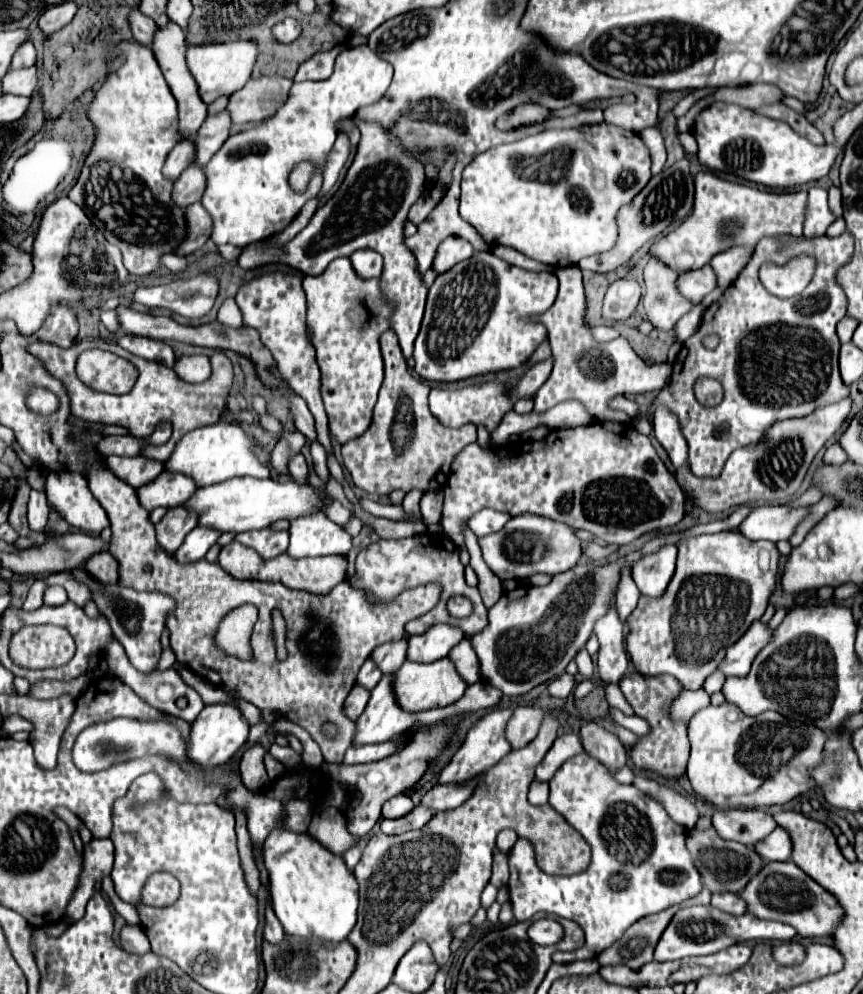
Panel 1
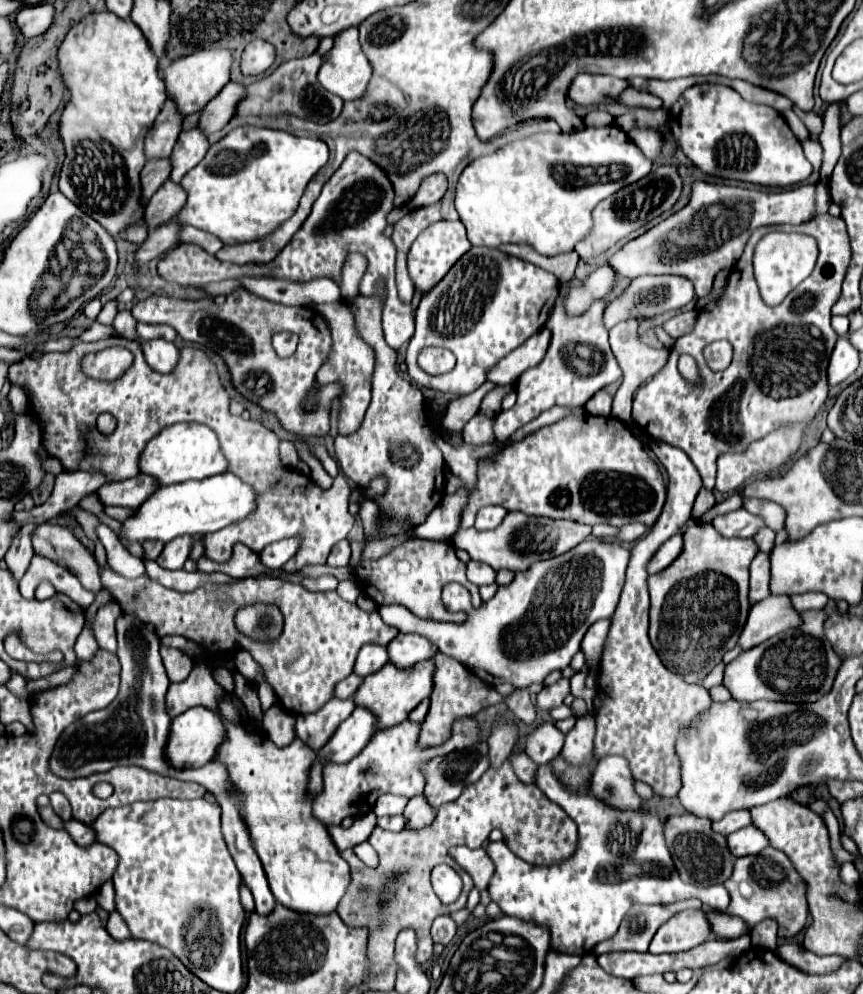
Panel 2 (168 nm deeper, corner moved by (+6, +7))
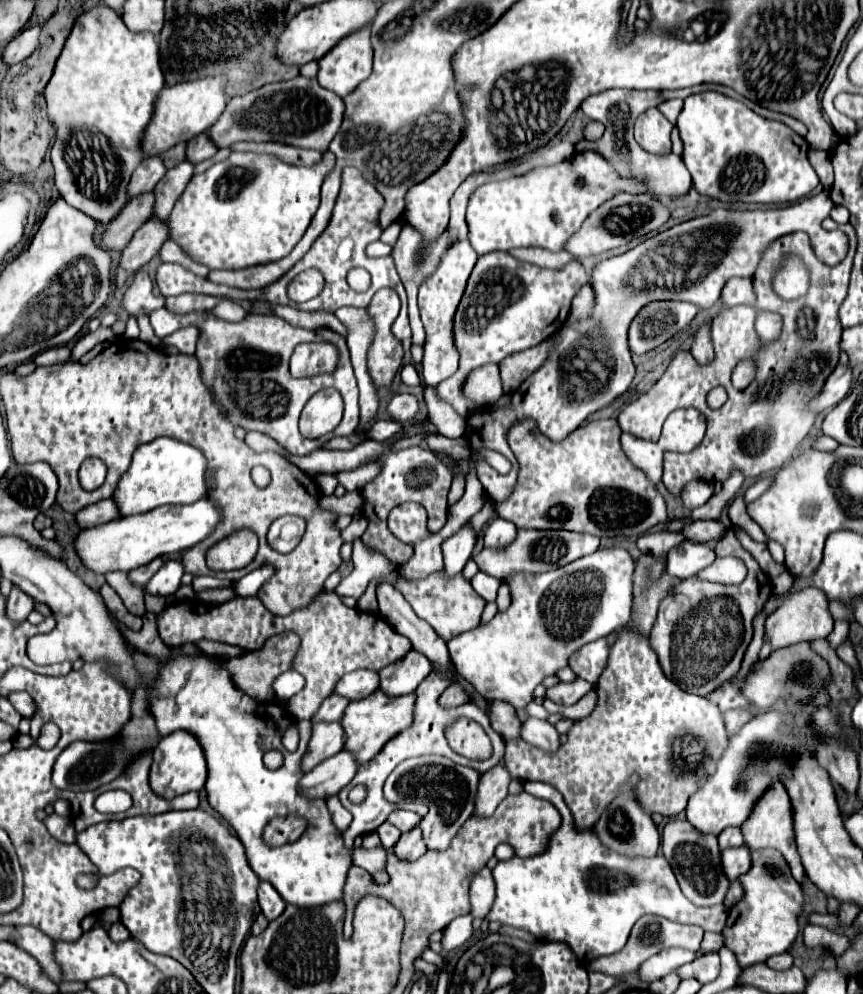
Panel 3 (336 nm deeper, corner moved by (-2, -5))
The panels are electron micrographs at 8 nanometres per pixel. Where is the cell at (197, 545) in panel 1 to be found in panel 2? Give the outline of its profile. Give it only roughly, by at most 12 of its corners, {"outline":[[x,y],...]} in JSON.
{"outline":[[194,537],[172,539],[156,559],[164,569],[182,569]]}

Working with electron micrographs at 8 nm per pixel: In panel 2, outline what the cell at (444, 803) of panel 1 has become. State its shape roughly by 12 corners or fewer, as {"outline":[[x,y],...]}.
{"outline":[[428,797],[408,801],[404,817],[408,829],[422,829],[436,819]]}

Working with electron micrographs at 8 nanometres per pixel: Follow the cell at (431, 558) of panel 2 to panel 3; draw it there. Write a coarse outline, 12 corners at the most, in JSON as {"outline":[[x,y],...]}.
{"outline":[[462,575],[390,583],[442,639],[480,625],[486,601]]}

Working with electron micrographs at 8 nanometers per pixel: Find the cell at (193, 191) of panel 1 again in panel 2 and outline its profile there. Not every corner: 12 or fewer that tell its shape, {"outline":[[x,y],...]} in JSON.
{"outline":[[166,181],[148,201],[146,225],[158,227],[186,203],[180,183]]}

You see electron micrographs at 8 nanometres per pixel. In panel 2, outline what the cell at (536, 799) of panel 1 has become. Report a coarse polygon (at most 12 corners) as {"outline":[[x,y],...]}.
{"outline":[[526,753],[512,757],[514,771],[522,783],[534,783],[536,765]]}

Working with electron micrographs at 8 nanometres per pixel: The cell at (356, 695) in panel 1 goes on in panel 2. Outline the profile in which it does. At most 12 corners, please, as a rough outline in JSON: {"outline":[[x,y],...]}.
{"outline":[[332,697],[300,715],[294,733],[318,751],[354,711],[354,699]]}

